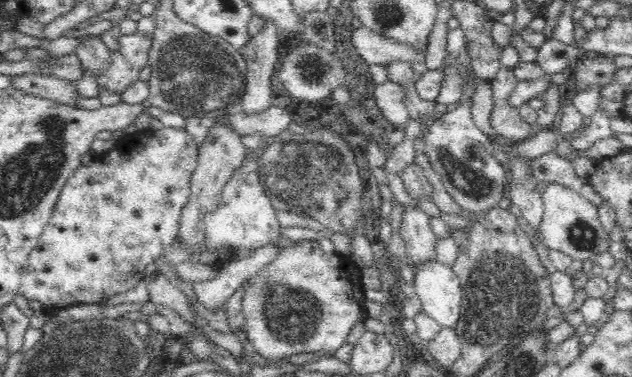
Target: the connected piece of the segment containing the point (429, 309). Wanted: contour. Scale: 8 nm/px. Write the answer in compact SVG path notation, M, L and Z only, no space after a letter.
M437 260L414 265L414 290L423 304L423 310L441 328L458 325L463 294L458 275L451 267Z

